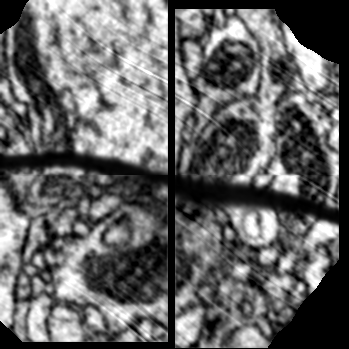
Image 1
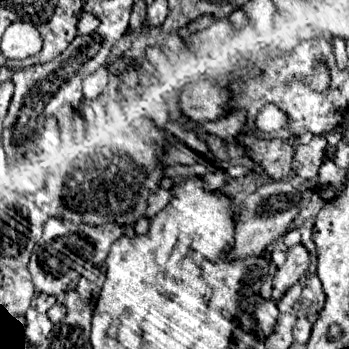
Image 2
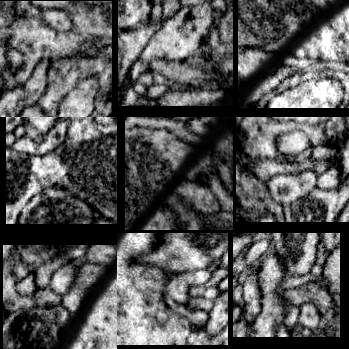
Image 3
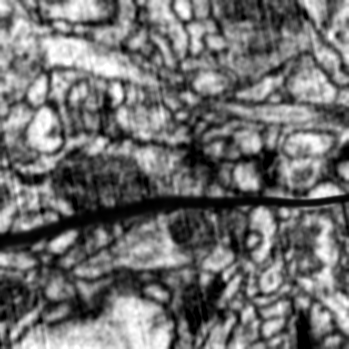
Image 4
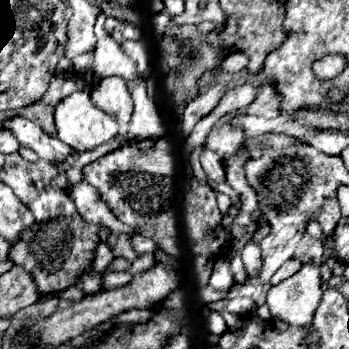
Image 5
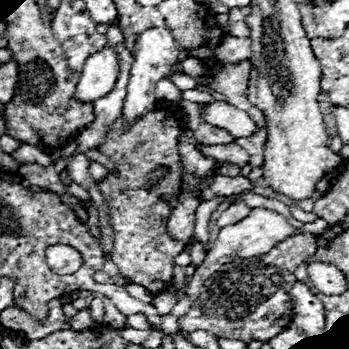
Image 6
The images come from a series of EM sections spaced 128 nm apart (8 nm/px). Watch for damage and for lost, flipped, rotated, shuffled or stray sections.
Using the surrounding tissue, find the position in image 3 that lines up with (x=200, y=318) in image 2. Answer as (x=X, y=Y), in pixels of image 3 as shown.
(x=130, y=305)

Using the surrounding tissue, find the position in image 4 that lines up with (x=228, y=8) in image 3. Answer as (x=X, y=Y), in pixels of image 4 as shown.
(x=221, y=31)

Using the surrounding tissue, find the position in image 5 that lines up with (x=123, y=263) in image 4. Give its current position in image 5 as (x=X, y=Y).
(x=156, y=283)

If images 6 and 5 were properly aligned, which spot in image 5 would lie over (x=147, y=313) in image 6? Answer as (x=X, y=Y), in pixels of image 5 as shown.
(x=251, y=272)

